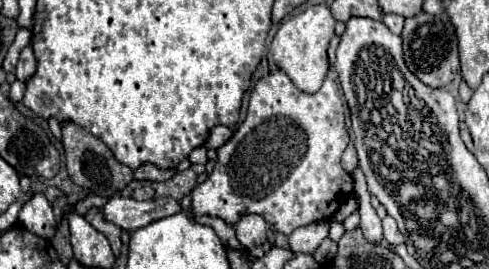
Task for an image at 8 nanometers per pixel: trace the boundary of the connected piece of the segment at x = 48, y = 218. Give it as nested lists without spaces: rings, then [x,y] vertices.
[[[43,193],[31,195],[31,199],[27,199],[19,213],[19,225],[23,225],[25,229],[43,239],[51,239],[55,235],[57,229],[55,215],[51,203],[45,199]]]

